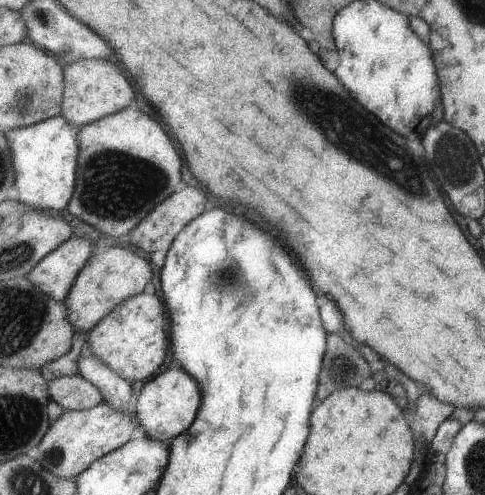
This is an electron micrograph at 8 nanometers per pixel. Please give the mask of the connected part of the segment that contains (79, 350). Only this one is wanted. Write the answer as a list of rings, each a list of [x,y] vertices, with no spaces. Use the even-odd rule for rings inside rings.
[[[76,331],[74,347],[61,358],[51,360],[51,362],[47,362],[45,366],[40,368],[45,380],[52,381],[55,378],[59,378],[59,376],[78,375],[81,372],[81,370],[78,370],[79,362],[87,352],[88,337],[89,334]]]

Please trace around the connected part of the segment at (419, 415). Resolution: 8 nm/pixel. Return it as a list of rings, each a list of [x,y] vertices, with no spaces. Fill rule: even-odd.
[[[429,392],[419,398],[417,410],[411,416],[411,426],[415,433],[415,443],[423,436],[427,442],[433,442],[439,426],[455,412],[453,404],[443,404],[437,398],[433,398]]]

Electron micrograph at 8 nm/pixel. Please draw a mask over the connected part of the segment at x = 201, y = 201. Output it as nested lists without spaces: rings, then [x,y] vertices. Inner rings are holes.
[[[197,186],[183,188],[183,190],[175,192],[173,196],[169,196],[167,200],[163,200],[161,204],[157,204],[157,206],[129,232],[126,240],[129,240],[134,247],[139,248],[143,253],[151,254],[151,252],[157,252],[157,250],[163,250],[163,252],[167,253],[183,228],[192,220],[195,220],[199,214],[205,212],[207,202],[209,202],[209,200],[207,200],[207,194],[205,194],[201,188],[197,188]]]

